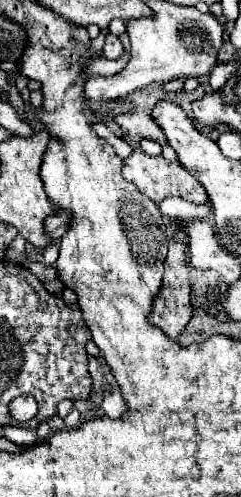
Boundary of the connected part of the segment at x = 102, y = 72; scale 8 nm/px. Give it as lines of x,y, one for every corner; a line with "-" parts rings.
125,52
125,56
121,56
121,58
115,60
115,62
103,57
93,58
90,65
83,70
83,76
111,76
111,74
115,74
115,72
121,72
121,70
127,66
127,60
129,60
129,54
127,54
127,52

